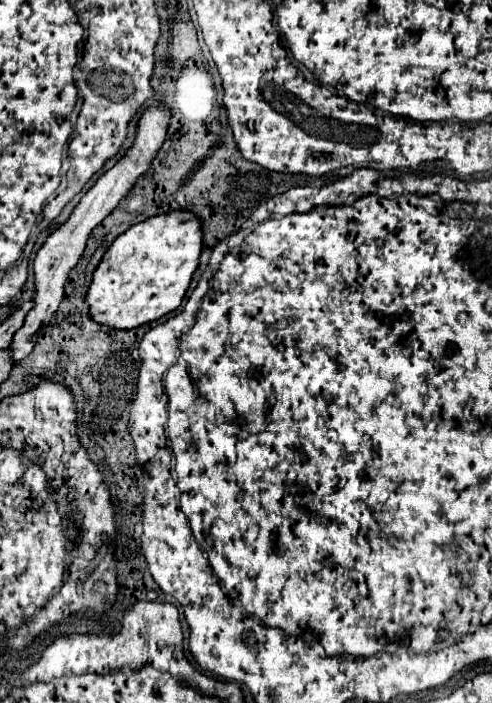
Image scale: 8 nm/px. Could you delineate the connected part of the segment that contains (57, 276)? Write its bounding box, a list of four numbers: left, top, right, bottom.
[11,105,169,365]

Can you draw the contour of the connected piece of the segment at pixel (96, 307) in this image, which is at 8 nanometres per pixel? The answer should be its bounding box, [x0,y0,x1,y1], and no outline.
[85,211,201,329]

